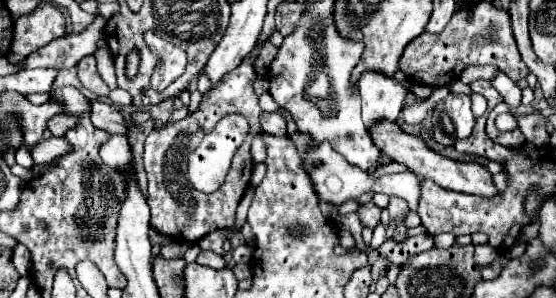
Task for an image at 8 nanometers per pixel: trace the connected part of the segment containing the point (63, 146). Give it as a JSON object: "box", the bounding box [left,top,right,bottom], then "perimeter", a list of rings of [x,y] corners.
{"box":[31,137,67,165],"perimeter":[[[49,137],[49,139],[43,139],[41,143],[37,143],[33,149],[31,149],[31,155],[35,159],[35,165],[47,165],[51,163],[53,159],[57,159],[59,155],[67,153],[67,141],[63,137]]]}

